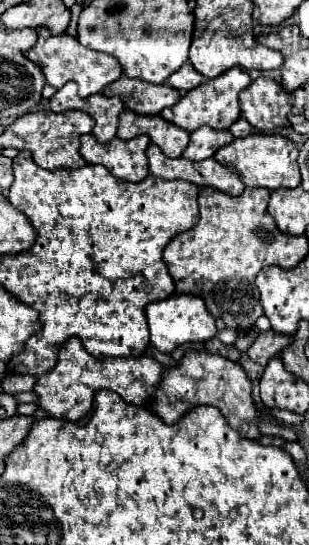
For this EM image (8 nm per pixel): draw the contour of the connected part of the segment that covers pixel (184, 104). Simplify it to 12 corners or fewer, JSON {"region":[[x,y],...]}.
{"region":[[245,69],[187,91],[161,111],[169,123],[195,131],[229,129],[241,115]]}

